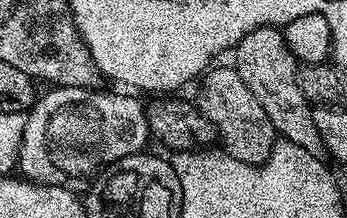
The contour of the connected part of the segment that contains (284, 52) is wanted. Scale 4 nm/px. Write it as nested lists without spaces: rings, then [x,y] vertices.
[[[278,28],[252,30],[233,49],[233,56],[233,67],[238,69],[240,78],[244,78],[244,86],[256,94],[256,102],[264,106],[264,114],[268,114],[275,133],[281,139],[291,140],[296,146],[308,150],[308,154],[325,157],[326,147],[320,134],[316,134],[316,126],[310,117],[311,105],[298,85],[299,61],[290,53],[285,35]]]

